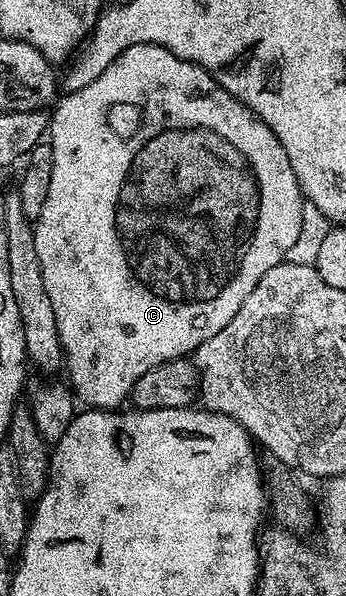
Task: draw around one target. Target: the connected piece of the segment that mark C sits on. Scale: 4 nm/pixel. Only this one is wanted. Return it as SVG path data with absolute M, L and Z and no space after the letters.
M160 45L129 47L100 77L93 79L93 83L74 91L64 92L62 95L64 97L60 99L59 106L55 109L55 134L51 138L49 137L49 144L56 159L53 163L53 179L49 183L49 195L45 199L45 207L41 207L41 215L34 222L37 259L41 259L41 279L45 279L45 295L49 295L49 303L53 303L53 315L57 319L57 335L63 344L65 373L71 376L69 385L74 396L82 404L84 401L84 406L115 411L122 406L119 404L123 400L126 402L130 398L137 379L141 379L141 375L145 375L145 371L166 361L177 361L194 354L195 350L201 347L201 343L213 339L213 335L217 335L217 331L221 331L225 327L225 323L229 323L229 319L233 319L233 315L237 315L237 311L241 311L241 303L245 303L245 299L249 299L253 287L257 287L257 283L261 283L265 271L287 261L289 247L293 247L293 243L297 243L297 235L301 231L301 211L305 198L299 190L297 175L291 166L289 155L285 155L285 147L281 147L277 135L273 135L273 131L269 131L267 124L253 111L249 111L249 107L245 107L237 98L229 95L229 91L225 91L225 87L218 85L200 65L182 61L180 57L173 55L165 47Z

